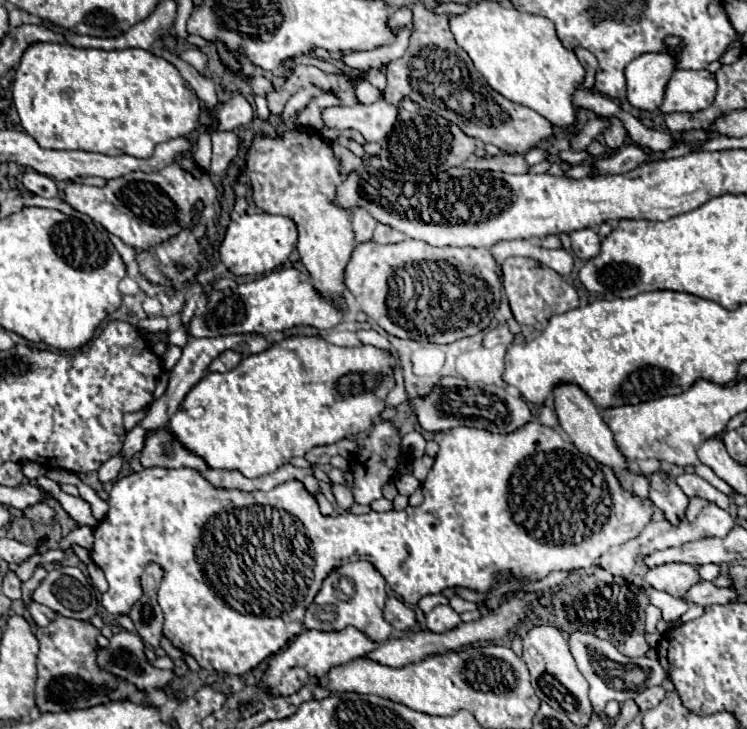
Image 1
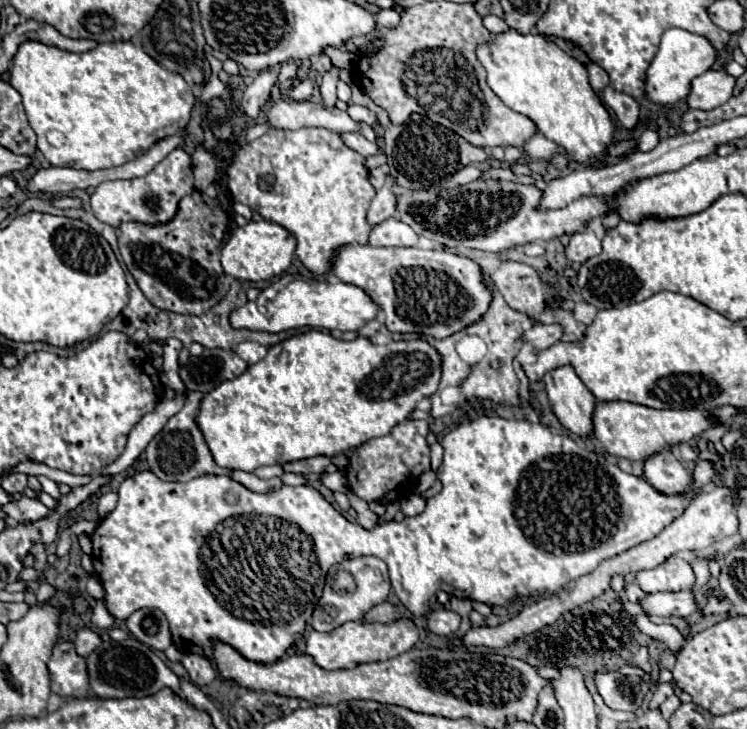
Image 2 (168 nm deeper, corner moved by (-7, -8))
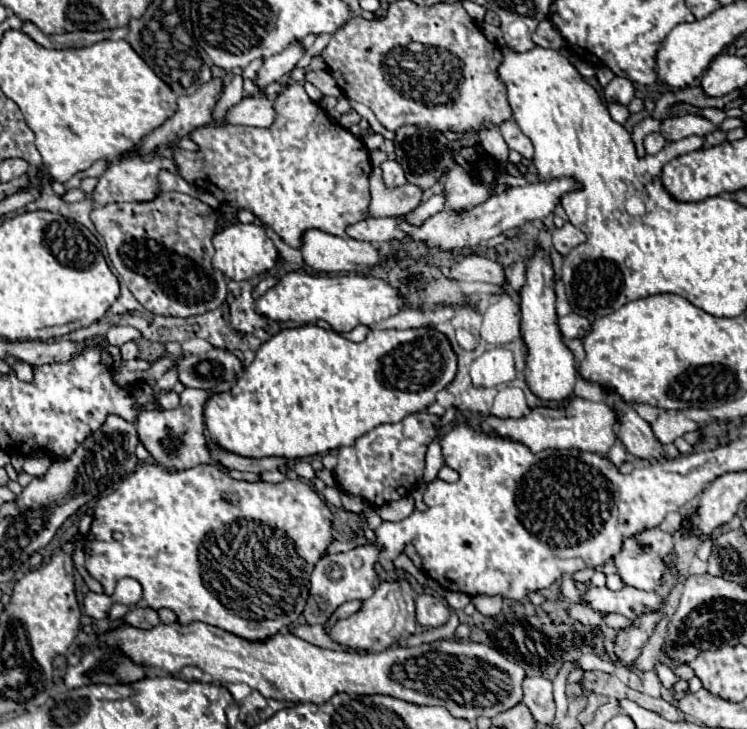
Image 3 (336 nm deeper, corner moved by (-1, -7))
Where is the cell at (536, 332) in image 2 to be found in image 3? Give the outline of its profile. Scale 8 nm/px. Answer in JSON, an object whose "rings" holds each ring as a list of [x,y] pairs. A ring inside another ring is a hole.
{"rings":[[[569,314],[565,318],[559,318],[559,330],[565,338],[585,338],[585,334],[589,334],[591,330],[591,322],[583,316],[577,314]]]}

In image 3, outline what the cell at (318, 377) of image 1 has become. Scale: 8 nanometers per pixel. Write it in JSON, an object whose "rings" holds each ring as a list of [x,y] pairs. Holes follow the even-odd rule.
{"rings":[[[313,324],[281,330],[265,342],[255,360],[245,368],[237,388],[215,394],[205,404],[205,426],[211,440],[235,454],[249,458],[283,456],[305,458],[351,446],[359,436],[379,424],[401,422],[405,416],[427,410],[439,390],[457,374],[457,354],[445,334],[435,328],[369,330],[363,342],[351,342],[335,330]]]}

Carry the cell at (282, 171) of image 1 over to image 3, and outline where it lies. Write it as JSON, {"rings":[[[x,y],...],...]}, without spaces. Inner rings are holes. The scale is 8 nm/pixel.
{"rings":[[[289,82],[275,98],[275,122],[269,128],[251,126],[199,126],[189,138],[199,146],[197,152],[175,150],[173,160],[189,184],[211,192],[219,202],[253,212],[265,226],[273,228],[283,242],[293,248],[301,246],[301,236],[309,228],[323,230],[333,236],[345,236],[345,228],[367,218],[369,206],[369,172],[371,160],[363,140],[337,124],[329,114],[313,102],[299,82]]]}

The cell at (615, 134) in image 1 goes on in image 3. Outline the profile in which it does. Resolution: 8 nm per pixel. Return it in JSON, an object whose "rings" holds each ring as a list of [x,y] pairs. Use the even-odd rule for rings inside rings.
{"rings":[[[615,76],[607,86],[605,86],[605,100],[607,102],[619,102],[619,104],[629,104],[631,98],[635,96],[635,88],[627,78]]]}

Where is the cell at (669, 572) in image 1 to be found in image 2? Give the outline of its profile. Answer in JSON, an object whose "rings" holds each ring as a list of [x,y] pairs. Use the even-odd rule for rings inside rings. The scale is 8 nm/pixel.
{"rings":[[[673,555],[663,565],[637,573],[637,583],[647,593],[685,591],[695,585],[695,573],[687,561]]]}

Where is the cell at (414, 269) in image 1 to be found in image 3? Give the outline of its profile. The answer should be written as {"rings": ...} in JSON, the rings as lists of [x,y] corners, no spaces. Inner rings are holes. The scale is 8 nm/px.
{"rings":[[[305,230],[301,254],[307,266],[319,272],[361,272],[369,270],[381,260],[377,248],[369,242],[353,238],[339,238],[323,230]]]}

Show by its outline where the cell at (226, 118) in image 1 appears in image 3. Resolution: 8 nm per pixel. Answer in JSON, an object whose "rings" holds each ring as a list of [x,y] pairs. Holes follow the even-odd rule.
{"rings":[[[293,42],[293,46],[287,46],[281,54],[275,54],[275,56],[265,58],[265,62],[263,62],[263,66],[261,66],[255,82],[259,86],[273,84],[281,76],[289,74],[297,66],[297,62],[303,58],[303,54],[305,54],[303,44],[301,42]]]}

